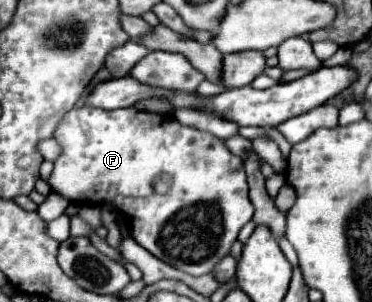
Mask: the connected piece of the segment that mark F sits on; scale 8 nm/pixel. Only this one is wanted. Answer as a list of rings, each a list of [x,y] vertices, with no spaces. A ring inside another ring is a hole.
[[[83,106],[63,116],[55,136],[63,154],[55,160],[55,168],[49,176],[51,190],[69,202],[115,204],[115,208],[127,216],[131,236],[153,256],[181,272],[191,276],[213,272],[229,254],[239,230],[253,218],[243,160],[231,154],[217,136],[181,126],[175,118],[139,112],[135,108],[101,110]]]

